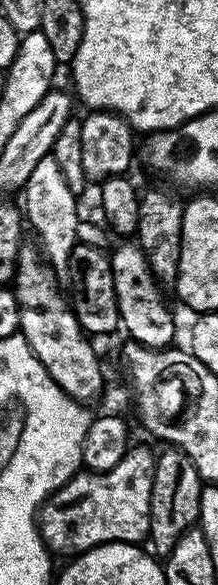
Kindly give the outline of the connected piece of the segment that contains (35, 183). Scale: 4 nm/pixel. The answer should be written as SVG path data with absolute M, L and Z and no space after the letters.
M53 153L44 156L40 164L32 171L32 176L28 176L26 185L21 191L20 197L26 201L24 205L24 218L34 229L37 245L44 255L49 267L55 275L62 276L69 271L72 248L78 245L78 215L79 199L68 188L68 180L64 180L64 172L60 172L60 164L56 164Z

